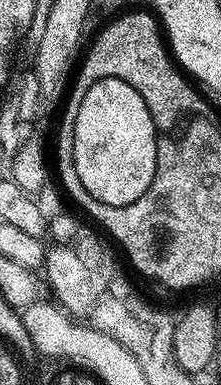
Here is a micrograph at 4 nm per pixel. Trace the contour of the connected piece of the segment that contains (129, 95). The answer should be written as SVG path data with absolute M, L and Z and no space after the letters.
M101 77L93 87L89 87L89 91L85 91L85 99L81 99L81 107L77 107L77 123L73 127L73 159L81 187L85 187L93 199L101 199L101 203L109 207L125 207L145 195L153 183L157 167L157 130L145 99L141 99L127 81Z

